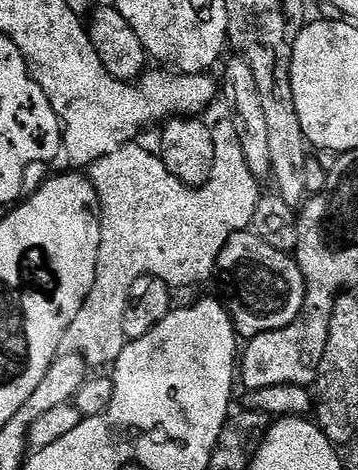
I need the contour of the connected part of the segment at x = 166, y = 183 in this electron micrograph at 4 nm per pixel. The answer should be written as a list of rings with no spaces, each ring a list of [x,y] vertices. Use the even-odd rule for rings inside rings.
[[[224,117],[213,134],[213,173],[200,187],[189,187],[173,177],[154,150],[146,151],[135,141],[91,164],[89,178],[99,198],[101,245],[93,289],[85,297],[85,305],[81,305],[81,313],[73,317],[69,332],[74,354],[81,355],[88,368],[110,368],[122,354],[127,298],[137,277],[165,277],[172,289],[203,283],[216,274],[219,254],[229,237],[250,228],[261,194],[260,180],[253,177],[245,163],[230,118]]]

